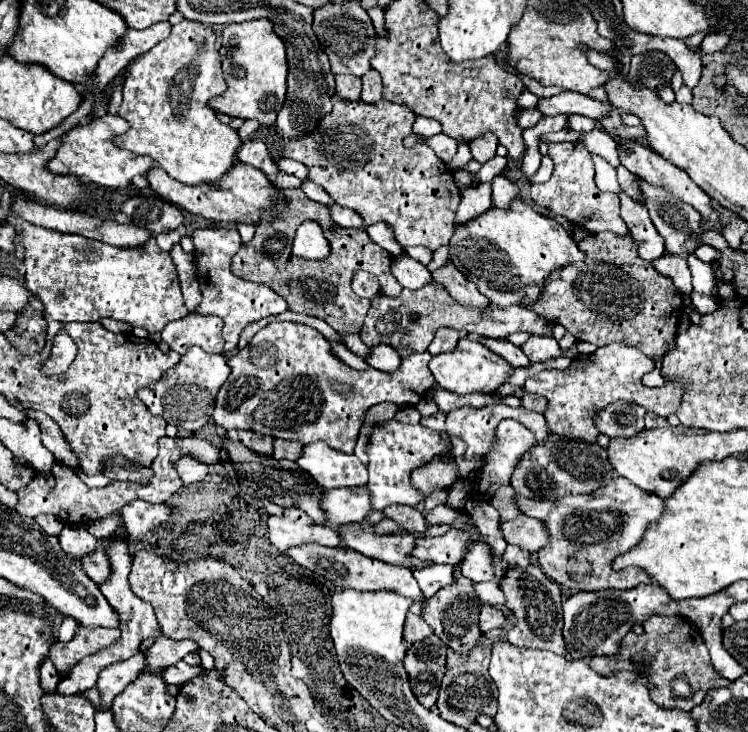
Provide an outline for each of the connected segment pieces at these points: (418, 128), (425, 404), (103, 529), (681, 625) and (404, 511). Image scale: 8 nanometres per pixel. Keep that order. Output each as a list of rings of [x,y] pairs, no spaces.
[[[417,116],[415,124],[413,124],[413,132],[419,136],[435,136],[441,132],[441,124],[437,124],[437,120],[433,120],[433,118]]]
[[[425,396],[425,398],[421,400],[421,404],[417,404],[415,408],[421,412],[421,416],[435,416],[435,414],[439,412],[439,408],[437,408],[435,400],[433,400],[433,398],[429,398],[429,396]]]
[[[119,513],[110,515],[104,519],[96,520],[88,526],[88,532],[97,539],[111,536],[119,527],[121,516]]]
[[[651,616],[645,624],[645,634],[637,636],[627,632],[621,640],[621,648],[613,656],[591,656],[589,666],[599,674],[609,674],[615,670],[635,670],[653,680],[651,700],[661,708],[681,708],[689,712],[693,706],[701,704],[711,688],[727,686],[729,680],[715,672],[709,650],[701,638],[701,632],[679,616]]]
[[[391,504],[389,508],[383,510],[387,518],[395,520],[397,524],[401,524],[405,530],[409,532],[423,532],[425,526],[425,516],[413,508],[413,506],[405,506],[405,504]]]

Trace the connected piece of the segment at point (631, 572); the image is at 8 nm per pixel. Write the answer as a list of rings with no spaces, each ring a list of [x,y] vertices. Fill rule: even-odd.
[[[613,478],[605,488],[589,496],[563,496],[561,500],[529,500],[519,496],[519,508],[545,520],[551,542],[539,552],[539,566],[547,578],[571,590],[607,590],[635,588],[637,584],[657,584],[641,568],[613,570],[613,560],[635,548],[645,536],[649,524],[657,522],[665,512],[665,500],[657,494],[643,492],[625,478]]]

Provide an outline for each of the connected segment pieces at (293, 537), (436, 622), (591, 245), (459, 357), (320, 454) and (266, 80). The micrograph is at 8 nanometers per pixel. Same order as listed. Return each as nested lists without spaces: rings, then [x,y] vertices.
[[[285,508],[283,516],[269,516],[267,536],[275,548],[287,552],[301,544],[321,544],[321,546],[341,546],[341,536],[335,528],[319,526],[299,508]]]
[[[457,574],[457,582],[453,586],[441,588],[435,596],[431,596],[425,602],[423,608],[423,618],[425,622],[433,628],[433,632],[457,654],[467,656],[471,652],[471,648],[477,644],[477,640],[481,638],[481,630],[479,630],[479,602],[475,598],[475,590],[473,590],[473,582],[469,578],[465,578],[463,574]]]
[[[589,234],[579,242],[579,248],[587,254],[585,260],[553,272],[533,310],[547,320],[563,324],[581,342],[595,346],[625,342],[641,348],[649,358],[667,354],[683,312],[683,296],[673,280],[659,274],[639,256],[637,244],[629,234]]]
[[[461,338],[453,352],[433,356],[431,362],[429,362],[429,368],[431,368],[439,388],[449,390],[449,392],[459,394],[459,396],[465,396],[465,394],[471,394],[471,392],[493,394],[501,384],[507,382],[509,372],[511,372],[511,366],[505,360],[501,360],[501,356],[491,352],[481,342],[475,342],[475,340],[469,340],[469,338]]]
[[[325,442],[305,446],[305,452],[297,464],[309,472],[317,484],[323,484],[325,490],[367,484],[367,468],[361,464],[361,460],[355,454],[333,450]]]
[[[251,20],[241,24],[229,24],[221,36],[221,60],[223,74],[227,80],[227,90],[215,96],[209,106],[217,112],[229,114],[233,118],[255,118],[263,126],[275,122],[277,112],[285,104],[287,94],[287,74],[289,64],[285,58],[285,44],[275,34],[269,20]]]

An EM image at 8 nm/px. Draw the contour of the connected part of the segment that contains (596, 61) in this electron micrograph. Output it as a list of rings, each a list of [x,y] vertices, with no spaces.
[[[587,52],[587,56],[589,56],[589,62],[593,66],[601,68],[601,70],[609,70],[609,68],[615,68],[617,66],[617,60],[615,58],[609,58],[609,56],[601,54],[601,52]]]

